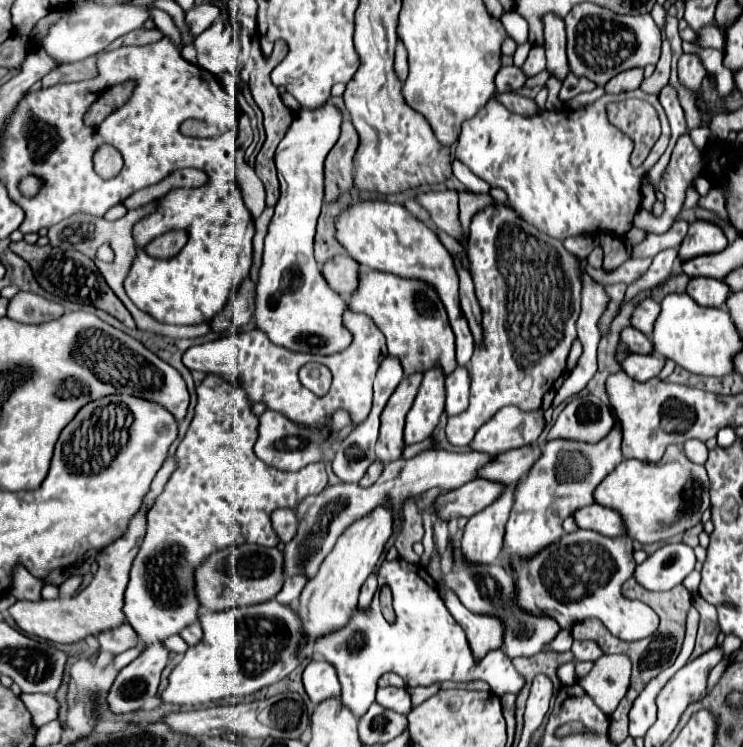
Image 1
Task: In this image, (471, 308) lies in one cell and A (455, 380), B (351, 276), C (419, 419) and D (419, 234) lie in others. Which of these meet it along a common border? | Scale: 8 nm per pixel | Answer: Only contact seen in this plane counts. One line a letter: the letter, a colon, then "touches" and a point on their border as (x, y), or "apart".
A: apart
B: apart
C: apart
D: touches (460, 305)

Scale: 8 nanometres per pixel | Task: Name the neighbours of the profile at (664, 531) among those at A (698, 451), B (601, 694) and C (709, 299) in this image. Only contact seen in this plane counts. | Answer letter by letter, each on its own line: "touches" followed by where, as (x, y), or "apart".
A: touches (690, 459)
B: apart
C: apart

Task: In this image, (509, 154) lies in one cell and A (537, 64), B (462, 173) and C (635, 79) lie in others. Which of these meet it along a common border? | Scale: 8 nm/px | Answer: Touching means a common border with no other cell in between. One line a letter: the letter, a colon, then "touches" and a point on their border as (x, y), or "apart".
A: apart
B: touches (473, 172)
C: touches (622, 91)

